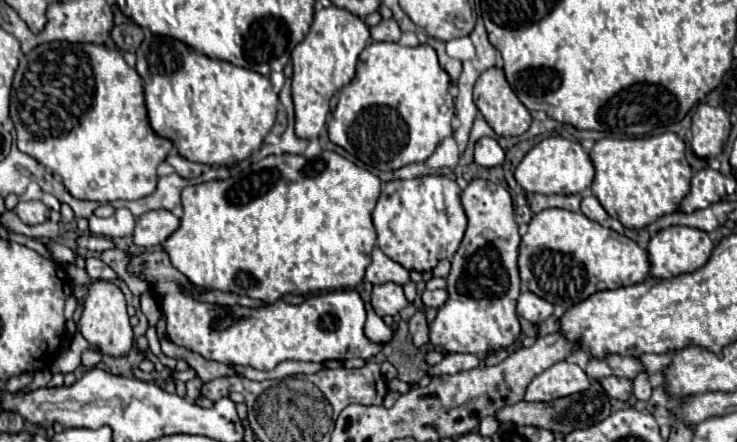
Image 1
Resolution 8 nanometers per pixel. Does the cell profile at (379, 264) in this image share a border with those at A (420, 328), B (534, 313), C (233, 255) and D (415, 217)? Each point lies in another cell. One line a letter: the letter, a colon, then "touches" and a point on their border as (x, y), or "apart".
A: apart
B: apart
C: touches (369, 263)
D: touches (390, 258)

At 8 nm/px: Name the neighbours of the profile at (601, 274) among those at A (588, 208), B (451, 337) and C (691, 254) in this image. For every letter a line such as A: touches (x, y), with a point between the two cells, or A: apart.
A: touches (594, 220)
B: touches (517, 262)
C: touches (648, 260)

